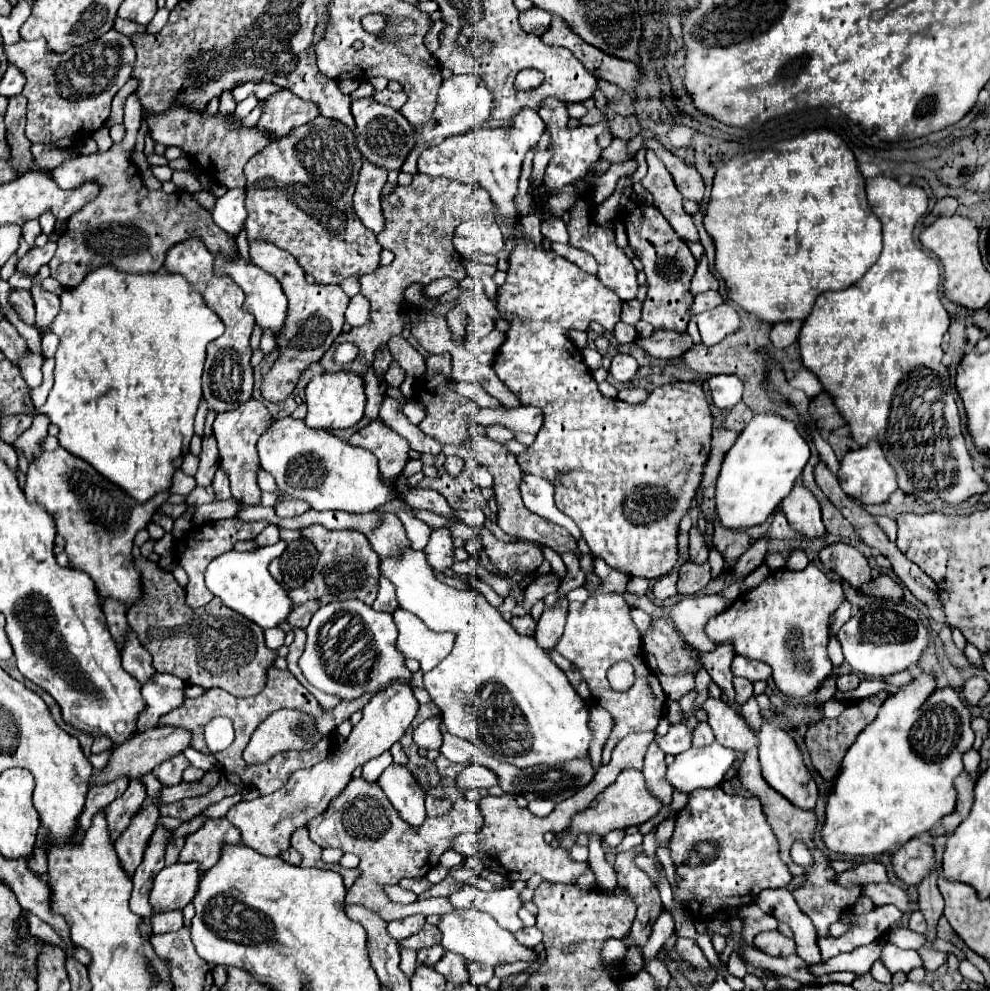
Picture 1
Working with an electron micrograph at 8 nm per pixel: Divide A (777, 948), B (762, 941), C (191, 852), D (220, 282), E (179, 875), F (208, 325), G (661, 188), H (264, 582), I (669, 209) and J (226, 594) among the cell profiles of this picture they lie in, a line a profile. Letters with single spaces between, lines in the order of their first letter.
A B
C
D
E
F
G I
H J

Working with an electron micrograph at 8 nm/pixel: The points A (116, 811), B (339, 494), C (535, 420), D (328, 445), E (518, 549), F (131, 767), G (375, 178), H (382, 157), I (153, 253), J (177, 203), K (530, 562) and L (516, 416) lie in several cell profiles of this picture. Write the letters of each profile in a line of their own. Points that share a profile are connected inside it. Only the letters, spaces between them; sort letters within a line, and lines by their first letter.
A
B D
C L
E K
F
G
H
I J

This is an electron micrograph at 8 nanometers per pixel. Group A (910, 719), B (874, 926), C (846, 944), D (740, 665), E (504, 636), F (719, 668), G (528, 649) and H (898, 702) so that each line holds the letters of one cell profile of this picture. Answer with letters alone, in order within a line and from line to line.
A H
B C
D
E G
F

